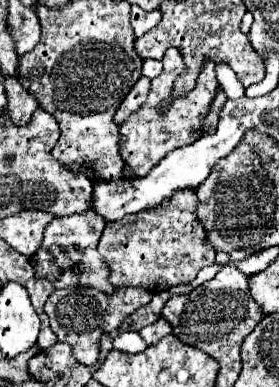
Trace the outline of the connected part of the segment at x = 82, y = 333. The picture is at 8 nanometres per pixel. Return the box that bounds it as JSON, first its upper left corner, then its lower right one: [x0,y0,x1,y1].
[44,287,152,367]

